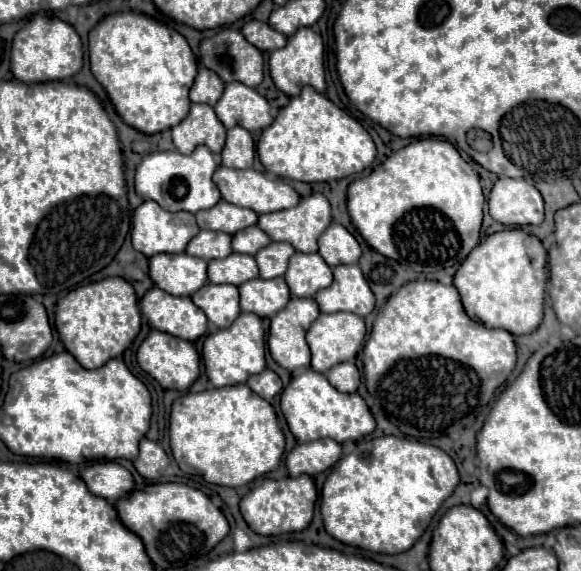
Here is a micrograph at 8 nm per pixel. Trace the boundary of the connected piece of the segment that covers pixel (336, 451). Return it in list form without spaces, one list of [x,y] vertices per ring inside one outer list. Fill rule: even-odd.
[[[318,439],[310,443],[298,443],[288,455],[286,455],[286,469],[290,477],[298,477],[302,473],[314,477],[332,465],[342,457],[342,447],[334,439]]]

